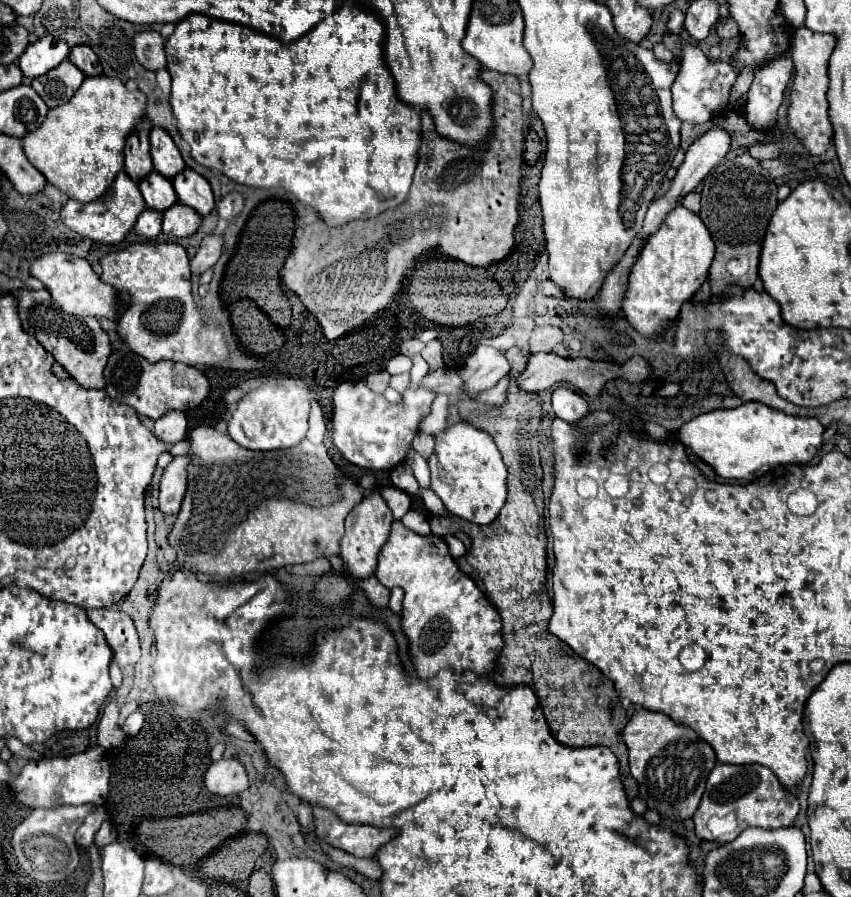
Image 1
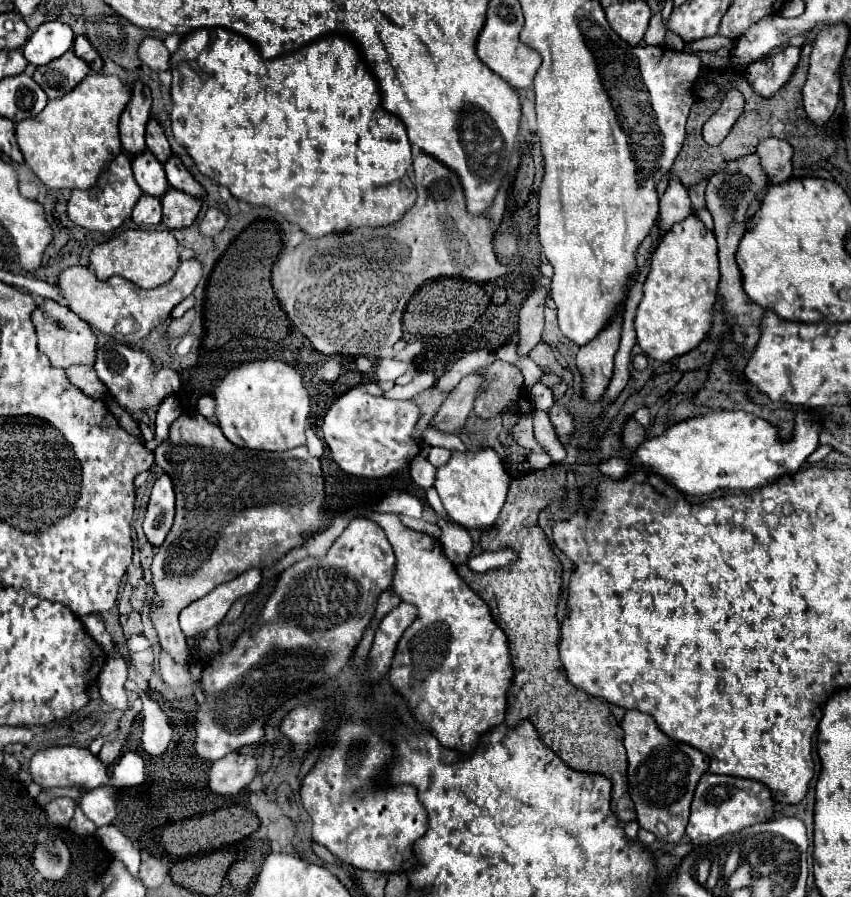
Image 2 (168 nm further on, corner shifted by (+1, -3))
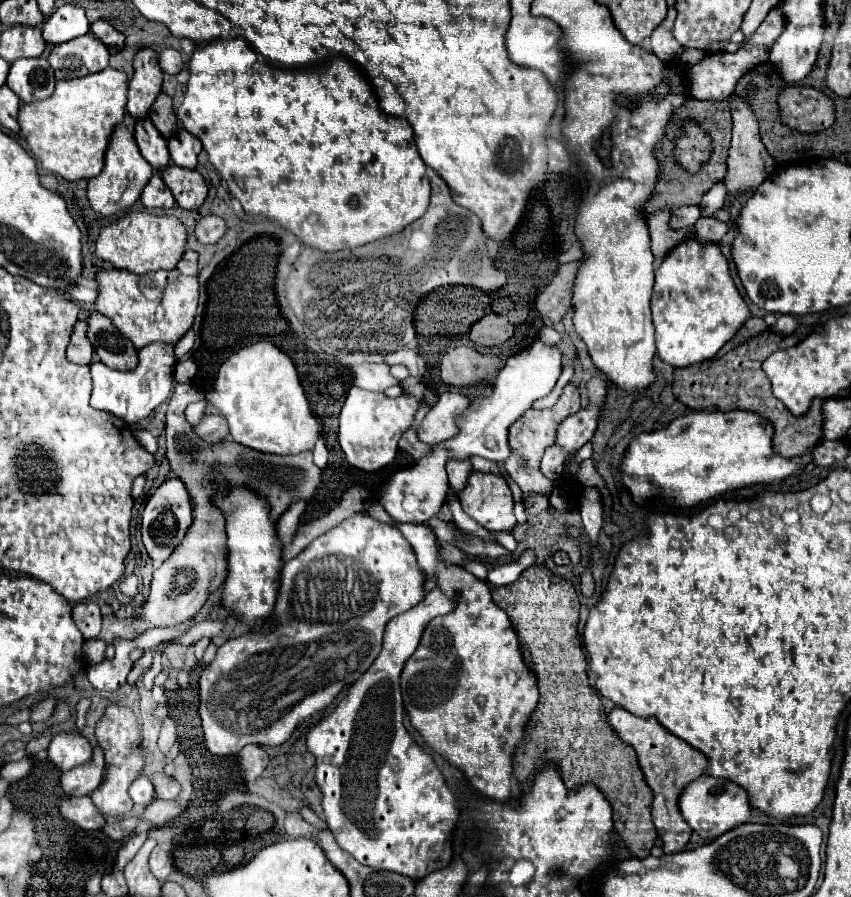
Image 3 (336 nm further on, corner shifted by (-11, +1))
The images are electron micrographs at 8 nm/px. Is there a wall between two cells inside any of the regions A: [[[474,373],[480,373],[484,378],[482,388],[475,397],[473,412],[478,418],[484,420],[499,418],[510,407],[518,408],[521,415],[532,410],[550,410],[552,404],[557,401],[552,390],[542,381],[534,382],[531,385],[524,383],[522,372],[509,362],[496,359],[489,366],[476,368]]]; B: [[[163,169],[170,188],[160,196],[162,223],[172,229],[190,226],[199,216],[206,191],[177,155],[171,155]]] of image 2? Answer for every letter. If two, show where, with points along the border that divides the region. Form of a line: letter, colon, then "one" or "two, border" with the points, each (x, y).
A: two, border (523, 382), (520, 386), (520, 392), (533, 409)
B: two, border (170, 187), (197, 195), (203, 200)

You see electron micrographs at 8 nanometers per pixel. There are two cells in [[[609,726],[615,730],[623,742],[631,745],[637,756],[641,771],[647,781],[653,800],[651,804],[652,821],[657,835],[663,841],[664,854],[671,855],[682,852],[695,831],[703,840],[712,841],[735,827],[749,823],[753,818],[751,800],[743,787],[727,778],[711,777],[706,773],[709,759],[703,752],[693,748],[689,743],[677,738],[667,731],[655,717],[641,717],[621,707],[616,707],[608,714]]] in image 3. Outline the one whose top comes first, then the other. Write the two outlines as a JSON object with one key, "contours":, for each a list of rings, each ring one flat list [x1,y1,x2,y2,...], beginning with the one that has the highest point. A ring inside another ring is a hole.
{"contours":[[[616,707,608,714,608,722,621,740,631,745,636,752,645,781,653,794,652,821,658,837,663,841,664,854,671,855,684,851,694,830,685,822,680,812,680,793,691,784,691,781,706,773,709,759,703,752,667,731,667,728,664,728,653,716,636,716,621,707]],[[705,773,691,781,680,793,679,809,685,822,703,840,712,841,735,827,749,823,753,818,751,800,743,787,727,778,711,777]]]}

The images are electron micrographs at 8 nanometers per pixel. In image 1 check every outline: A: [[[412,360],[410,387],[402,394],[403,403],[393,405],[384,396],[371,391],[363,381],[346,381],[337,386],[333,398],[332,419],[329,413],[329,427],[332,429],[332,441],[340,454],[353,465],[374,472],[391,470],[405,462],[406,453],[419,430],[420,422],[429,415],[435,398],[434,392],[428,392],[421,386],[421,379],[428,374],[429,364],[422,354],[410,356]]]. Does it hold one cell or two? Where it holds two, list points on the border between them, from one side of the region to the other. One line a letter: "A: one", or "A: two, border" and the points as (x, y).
A: one

